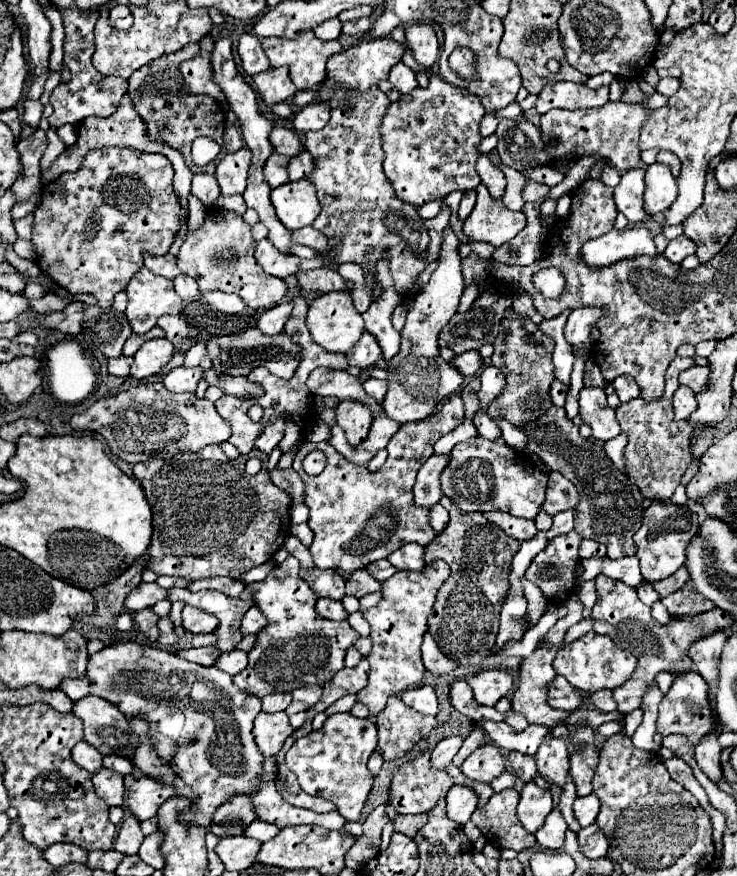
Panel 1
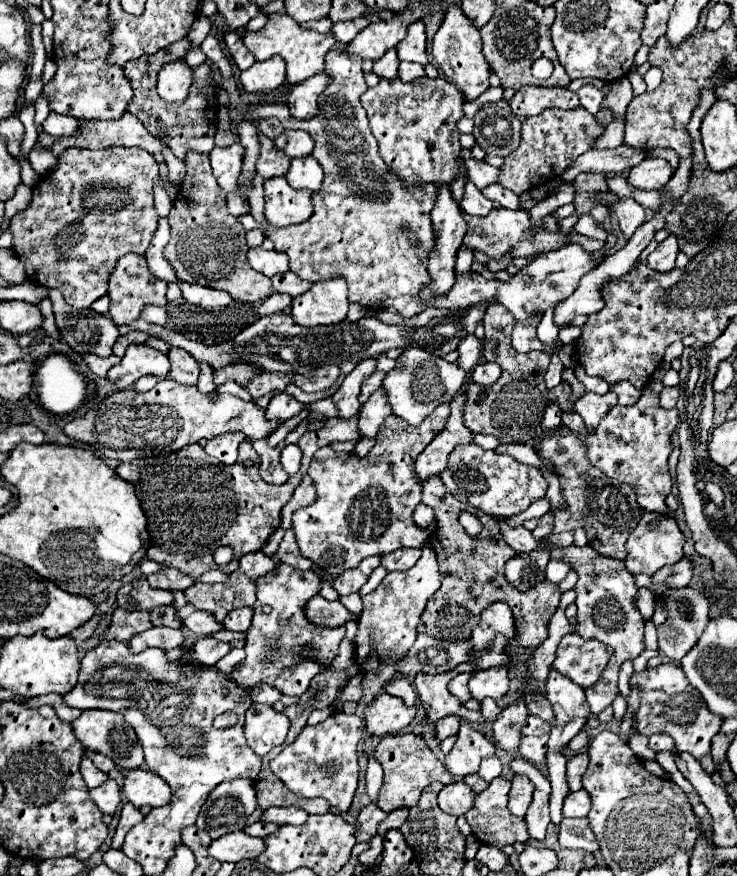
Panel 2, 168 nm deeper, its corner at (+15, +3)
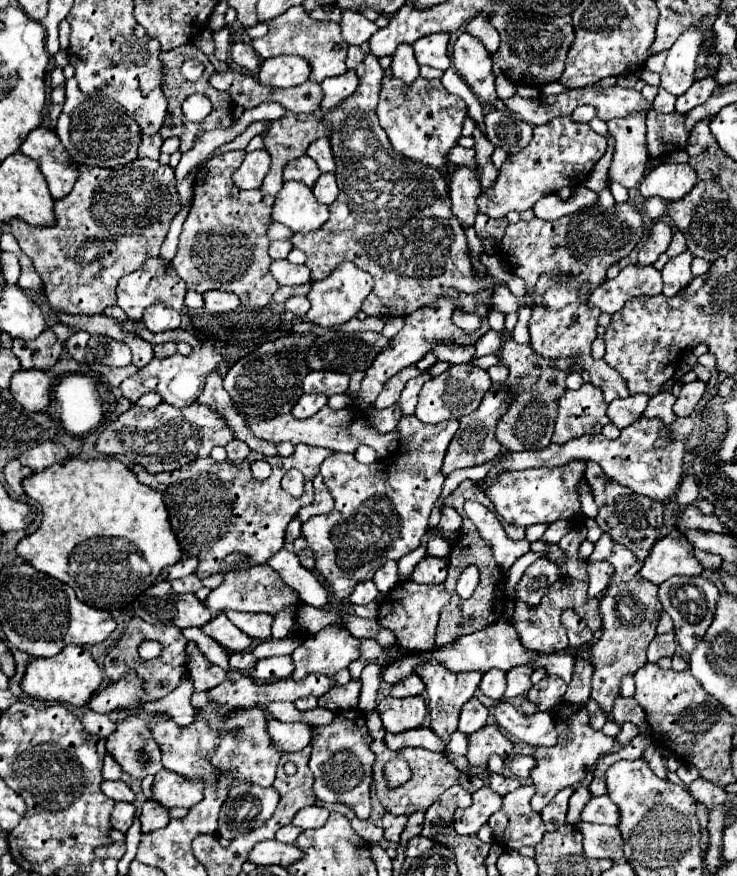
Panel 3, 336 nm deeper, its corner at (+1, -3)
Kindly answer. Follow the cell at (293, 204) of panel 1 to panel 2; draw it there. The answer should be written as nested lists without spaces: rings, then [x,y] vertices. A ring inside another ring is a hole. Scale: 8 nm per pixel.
[[[270,178],[264,182],[266,220],[272,226],[290,226],[306,222],[312,216],[310,192],[292,190],[286,178]]]

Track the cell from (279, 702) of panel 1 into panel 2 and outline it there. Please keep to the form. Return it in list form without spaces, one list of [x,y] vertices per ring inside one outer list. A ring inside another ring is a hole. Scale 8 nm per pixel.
[[[256,684],[252,690],[250,690],[250,698],[254,700],[254,702],[260,702],[260,704],[268,704],[268,706],[272,706],[276,700],[280,700],[280,692],[274,688],[274,686],[270,686],[270,684]]]

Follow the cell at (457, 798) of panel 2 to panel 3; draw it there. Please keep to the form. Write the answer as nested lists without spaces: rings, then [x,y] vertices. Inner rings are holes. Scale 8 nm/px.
[[[488,786],[474,792],[472,800],[474,804],[470,808],[456,808],[452,814],[452,826],[458,834],[476,834],[502,806],[502,796],[494,794]]]

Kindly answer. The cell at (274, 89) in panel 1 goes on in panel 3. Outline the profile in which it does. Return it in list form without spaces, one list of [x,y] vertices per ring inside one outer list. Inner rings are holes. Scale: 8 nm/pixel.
[[[276,56],[262,62],[258,80],[274,88],[290,88],[310,78],[310,64],[302,56]]]

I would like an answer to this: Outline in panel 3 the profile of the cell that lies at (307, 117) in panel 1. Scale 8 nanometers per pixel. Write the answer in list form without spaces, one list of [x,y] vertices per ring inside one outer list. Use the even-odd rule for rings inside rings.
[[[348,70],[342,76],[334,76],[334,78],[326,78],[326,82],[322,82],[322,90],[324,90],[324,100],[322,100],[322,110],[330,110],[336,106],[336,102],[340,102],[342,98],[348,98],[350,94],[354,94],[354,90],[358,88],[358,76],[354,74],[354,70]]]

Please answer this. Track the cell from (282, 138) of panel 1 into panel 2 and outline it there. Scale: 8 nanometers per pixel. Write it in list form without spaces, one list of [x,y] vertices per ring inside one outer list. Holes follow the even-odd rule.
[[[284,130],[276,140],[274,140],[276,148],[280,148],[284,154],[288,154],[290,158],[298,158],[298,156],[306,156],[312,152],[314,148],[314,140],[310,138],[308,132],[304,130]]]

